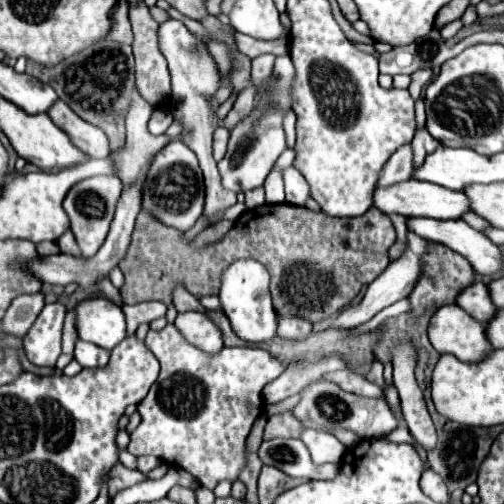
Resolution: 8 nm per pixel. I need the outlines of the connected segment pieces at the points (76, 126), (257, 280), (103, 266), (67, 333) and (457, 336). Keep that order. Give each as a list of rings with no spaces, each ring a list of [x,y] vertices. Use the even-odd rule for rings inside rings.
[[[57,100],[49,110],[49,118],[71,138],[71,142],[91,158],[107,158],[109,156],[109,142],[97,126],[79,118],[63,100]]]
[[[237,260],[229,266],[221,278],[219,300],[225,316],[231,322],[233,332],[245,342],[267,342],[277,336],[277,314],[271,304],[269,294],[269,272],[265,266],[249,260]]]
[[[145,172],[141,174],[141,178],[133,184],[133,188],[127,188],[119,202],[117,202],[117,212],[115,218],[111,222],[111,230],[107,234],[105,244],[101,246],[101,250],[93,256],[93,258],[83,258],[83,256],[71,256],[71,254],[57,254],[57,256],[45,256],[45,258],[37,258],[35,262],[31,262],[27,266],[27,270],[35,276],[41,278],[41,282],[49,282],[49,284],[59,284],[59,286],[67,286],[71,282],[75,282],[81,288],[91,288],[95,286],[99,280],[107,278],[109,272],[119,266],[119,262],[125,258],[127,254],[127,244],[131,242],[131,232],[133,232],[133,224],[137,214],[141,212],[141,182],[145,180]]]
[[[69,310],[65,316],[65,326],[63,326],[63,352],[73,354],[73,346],[77,340],[77,330],[75,330],[75,310]]]
[[[445,304],[435,310],[427,336],[439,354],[453,354],[463,362],[479,362],[491,350],[485,326],[457,304]]]

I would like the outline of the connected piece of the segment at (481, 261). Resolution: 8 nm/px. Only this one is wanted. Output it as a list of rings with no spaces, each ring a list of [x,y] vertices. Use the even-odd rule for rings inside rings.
[[[419,216],[419,218],[407,218],[407,230],[419,234],[421,238],[425,238],[429,242],[445,244],[453,252],[465,256],[469,260],[469,264],[483,276],[493,276],[493,274],[501,272],[501,268],[503,268],[503,256],[501,256],[499,248],[485,234],[473,230],[467,222],[461,222],[461,220],[435,220],[435,218],[421,218]]]

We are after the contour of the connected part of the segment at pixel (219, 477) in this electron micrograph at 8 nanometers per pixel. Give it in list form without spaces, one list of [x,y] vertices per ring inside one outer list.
[[[165,326],[161,332],[149,330],[145,338],[147,348],[161,364],[161,374],[157,382],[151,386],[149,394],[139,404],[141,424],[131,434],[131,442],[127,450],[133,456],[155,456],[169,466],[177,466],[187,470],[197,482],[209,490],[213,490],[219,482],[231,480],[235,482],[241,470],[247,464],[245,458],[245,440],[251,432],[255,418],[263,412],[261,390],[265,384],[275,380],[285,368],[273,358],[267,350],[261,348],[223,348],[219,354],[205,354],[183,340],[175,326]]]

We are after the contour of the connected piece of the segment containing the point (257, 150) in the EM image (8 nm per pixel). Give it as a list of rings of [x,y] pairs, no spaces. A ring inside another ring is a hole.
[[[279,56],[275,60],[273,74],[269,80],[265,80],[263,86],[257,88],[255,108],[253,112],[235,124],[229,136],[225,158],[219,162],[219,172],[223,178],[223,186],[227,190],[239,192],[239,190],[255,190],[263,186],[265,176],[271,172],[275,160],[279,154],[287,148],[285,146],[285,132],[283,132],[283,116],[291,110],[293,98],[291,98],[291,82],[295,76],[295,68],[289,56]]]

